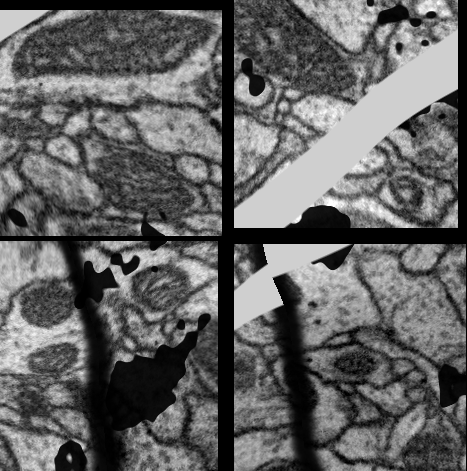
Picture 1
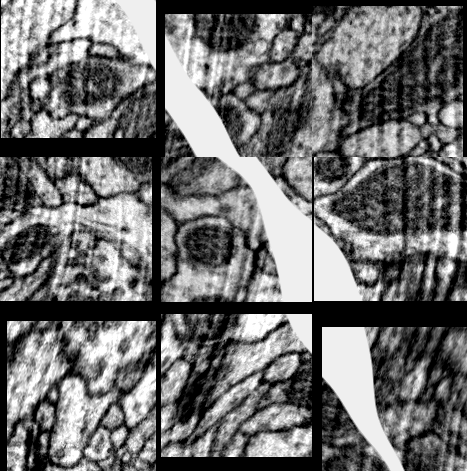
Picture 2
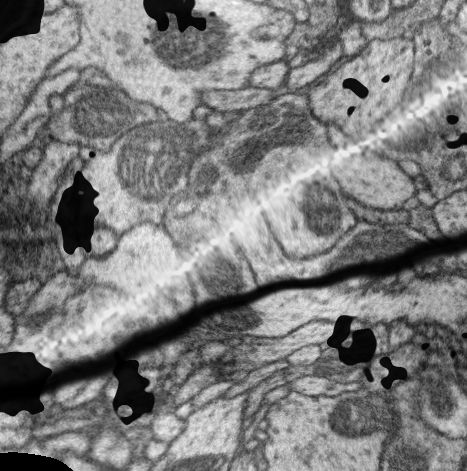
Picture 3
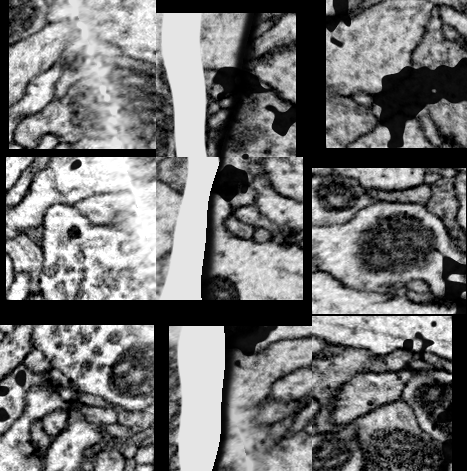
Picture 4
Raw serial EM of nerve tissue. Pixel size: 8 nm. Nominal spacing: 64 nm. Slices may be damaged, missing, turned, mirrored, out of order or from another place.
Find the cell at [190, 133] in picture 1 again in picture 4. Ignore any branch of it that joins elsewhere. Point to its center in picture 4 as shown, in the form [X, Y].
[242, 383]

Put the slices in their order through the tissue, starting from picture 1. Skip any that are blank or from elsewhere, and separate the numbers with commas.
1, 2, 3, 4

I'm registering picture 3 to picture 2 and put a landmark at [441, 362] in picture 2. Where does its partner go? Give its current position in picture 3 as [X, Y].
[424, 310]

